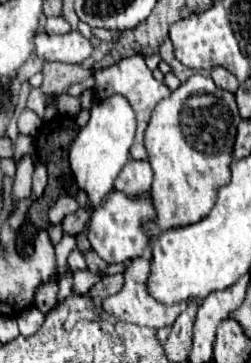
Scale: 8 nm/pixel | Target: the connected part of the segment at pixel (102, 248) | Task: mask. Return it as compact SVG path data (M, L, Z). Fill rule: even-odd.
M114 190L92 212L88 240L102 260L106 260L108 264L122 264L126 260L132 260L132 258L138 258L138 256L144 254L144 250L150 244L150 238L144 232L142 224L146 224L148 220L154 220L154 218L156 218L156 210L154 210L150 194L128 196L124 192Z

